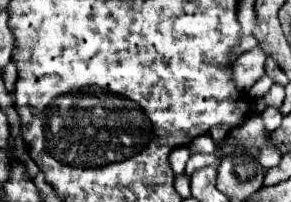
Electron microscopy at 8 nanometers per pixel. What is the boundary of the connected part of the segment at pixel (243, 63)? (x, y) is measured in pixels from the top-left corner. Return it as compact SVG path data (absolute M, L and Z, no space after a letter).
M254 47L252 51L240 55L234 63L234 81L238 89L248 91L264 75L264 51Z

